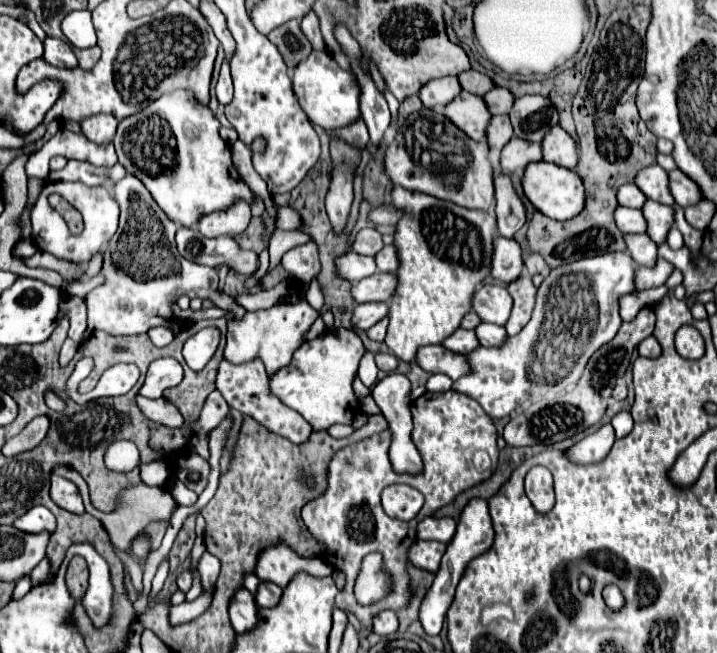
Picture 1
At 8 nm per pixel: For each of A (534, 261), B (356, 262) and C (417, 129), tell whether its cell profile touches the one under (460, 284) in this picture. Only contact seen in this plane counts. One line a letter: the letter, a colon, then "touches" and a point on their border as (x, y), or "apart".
A: apart
B: apart
C: touches (440, 198)

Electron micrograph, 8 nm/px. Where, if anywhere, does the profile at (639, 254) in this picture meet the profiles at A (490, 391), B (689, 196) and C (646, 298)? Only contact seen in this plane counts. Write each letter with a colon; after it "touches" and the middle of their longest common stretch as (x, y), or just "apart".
A: touches (631, 257)
B: apart
C: apart

